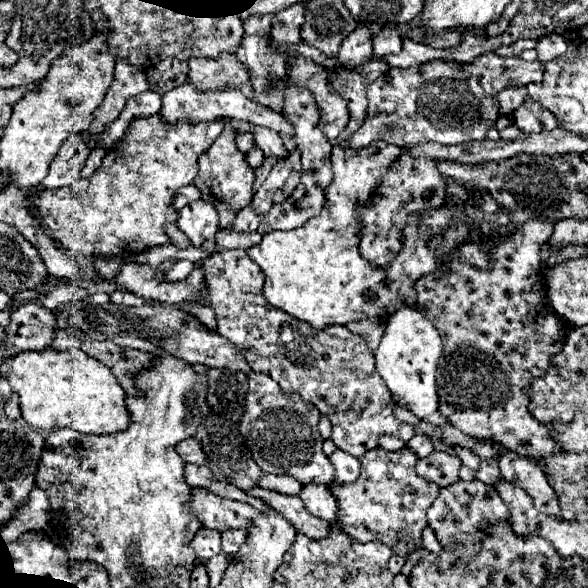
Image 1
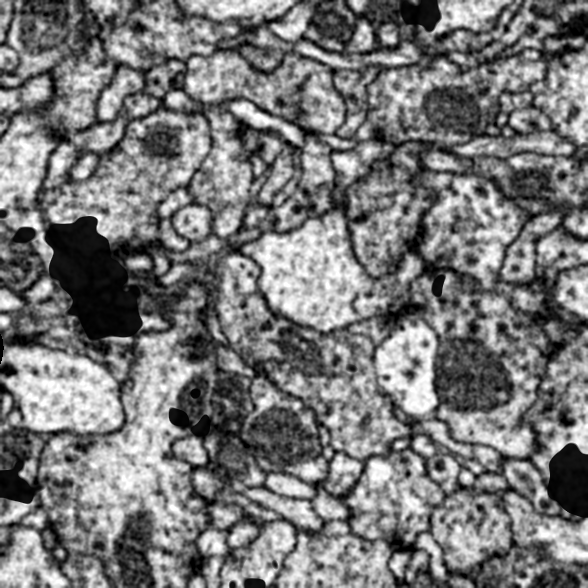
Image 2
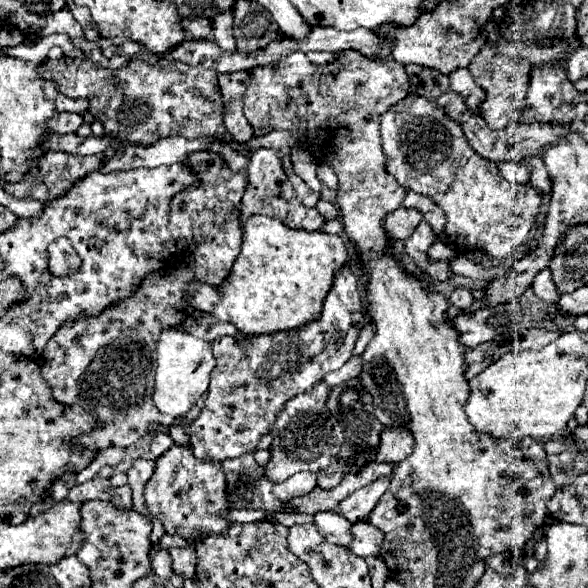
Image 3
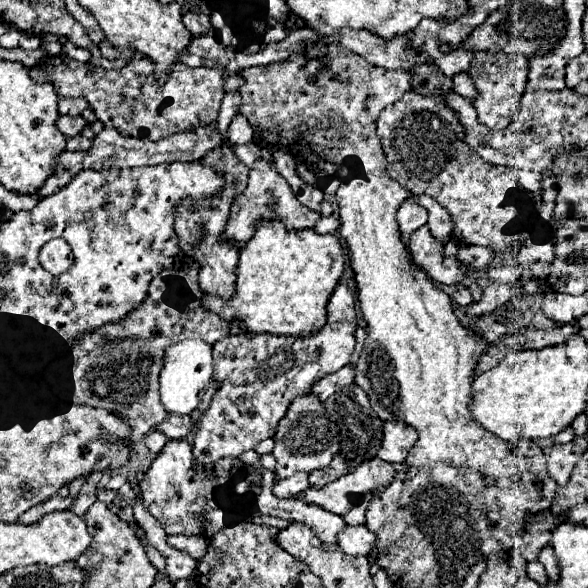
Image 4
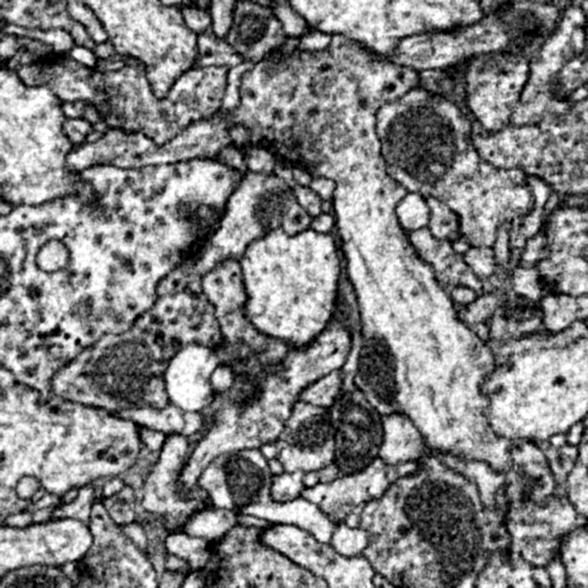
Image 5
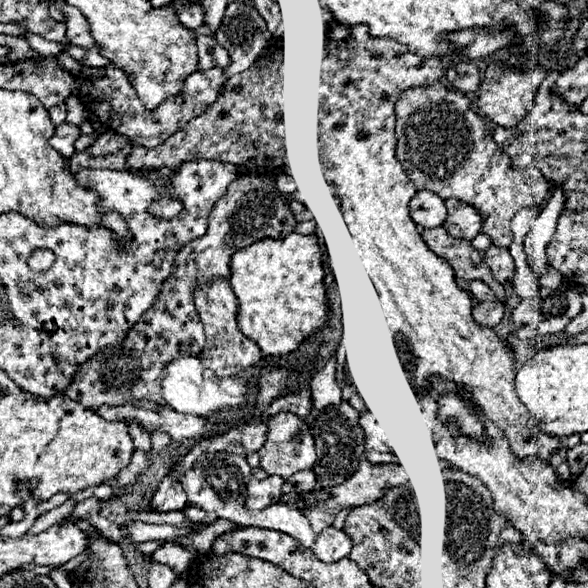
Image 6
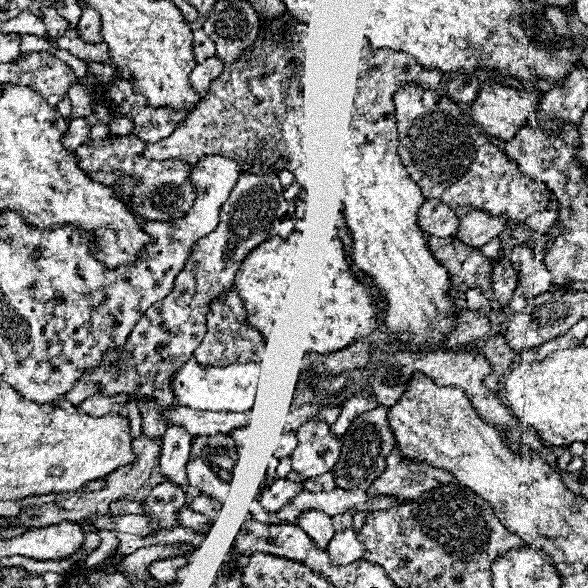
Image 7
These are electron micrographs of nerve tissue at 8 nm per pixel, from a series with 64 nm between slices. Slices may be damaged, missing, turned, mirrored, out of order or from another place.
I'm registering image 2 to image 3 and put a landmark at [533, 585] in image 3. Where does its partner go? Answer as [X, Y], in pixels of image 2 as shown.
[54, 585]

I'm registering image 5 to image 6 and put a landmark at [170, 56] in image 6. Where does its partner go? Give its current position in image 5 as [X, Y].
[178, 54]

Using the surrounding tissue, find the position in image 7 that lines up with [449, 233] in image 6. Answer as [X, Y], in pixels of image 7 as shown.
[457, 241]

